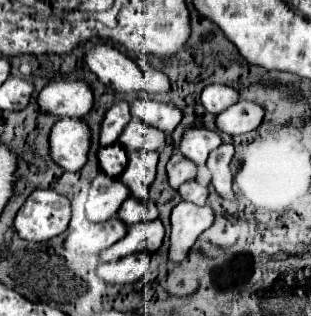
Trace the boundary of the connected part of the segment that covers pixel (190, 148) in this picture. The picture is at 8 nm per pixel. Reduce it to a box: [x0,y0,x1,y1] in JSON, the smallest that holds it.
[180,128,220,189]

